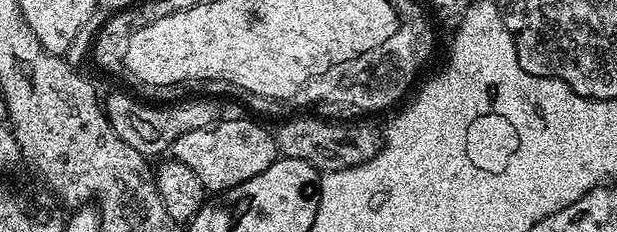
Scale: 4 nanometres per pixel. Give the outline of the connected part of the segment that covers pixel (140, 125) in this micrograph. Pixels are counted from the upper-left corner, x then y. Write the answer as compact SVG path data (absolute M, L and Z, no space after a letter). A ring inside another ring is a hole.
M119 89L115 93L119 99L111 103L111 113L107 116L112 129L121 137L121 141L125 141L125 145L133 145L137 153L148 157L162 156L171 148L173 141L181 137L181 133L212 126L221 115L218 107L220 104L210 97L187 97L183 99L184 103L171 103L168 107L146 107L126 90Z

